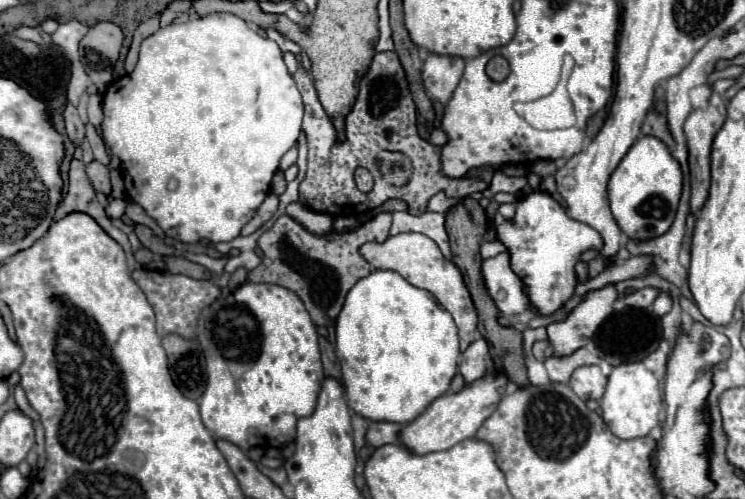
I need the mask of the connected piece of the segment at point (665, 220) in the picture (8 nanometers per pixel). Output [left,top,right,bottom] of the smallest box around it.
[609,135,681,239]

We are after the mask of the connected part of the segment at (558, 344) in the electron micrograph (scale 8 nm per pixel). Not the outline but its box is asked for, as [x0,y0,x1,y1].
[547,285,617,355]

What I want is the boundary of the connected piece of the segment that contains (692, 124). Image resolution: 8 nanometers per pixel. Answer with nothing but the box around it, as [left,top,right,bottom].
[685,93,727,215]

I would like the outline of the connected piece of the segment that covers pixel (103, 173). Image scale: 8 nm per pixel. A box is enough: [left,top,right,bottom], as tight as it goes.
[87,163,111,195]

